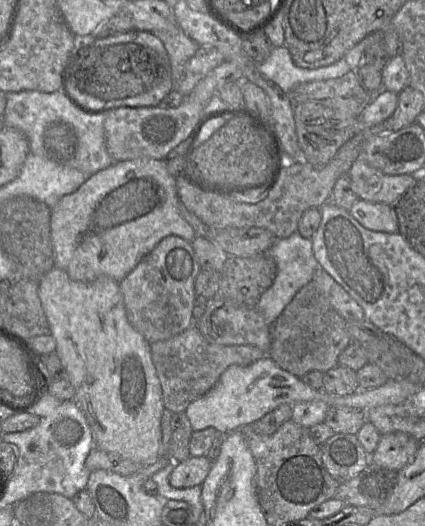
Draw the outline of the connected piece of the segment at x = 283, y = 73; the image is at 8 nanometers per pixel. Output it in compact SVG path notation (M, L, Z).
M273 47L270 56L259 66L261 74L289 94L298 84L340 78L351 70L344 58L329 66L307 69L297 67L287 47Z

